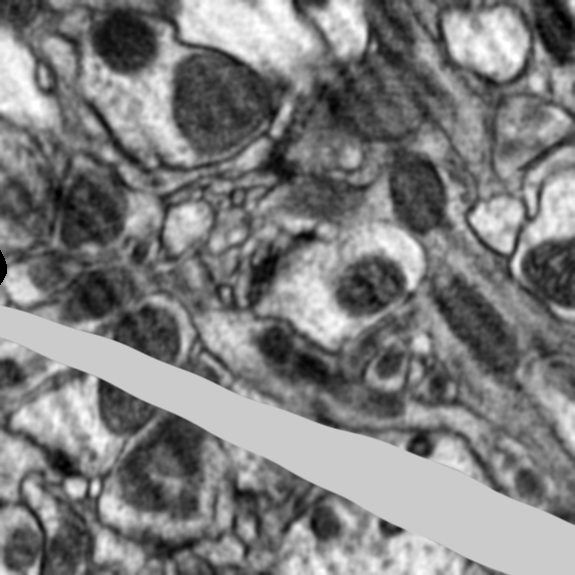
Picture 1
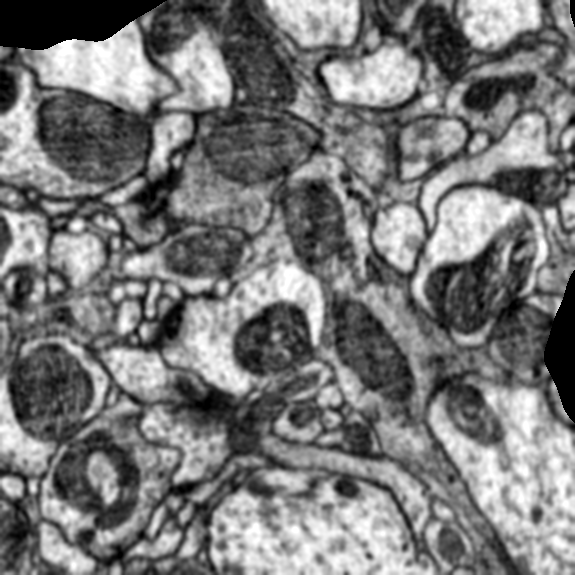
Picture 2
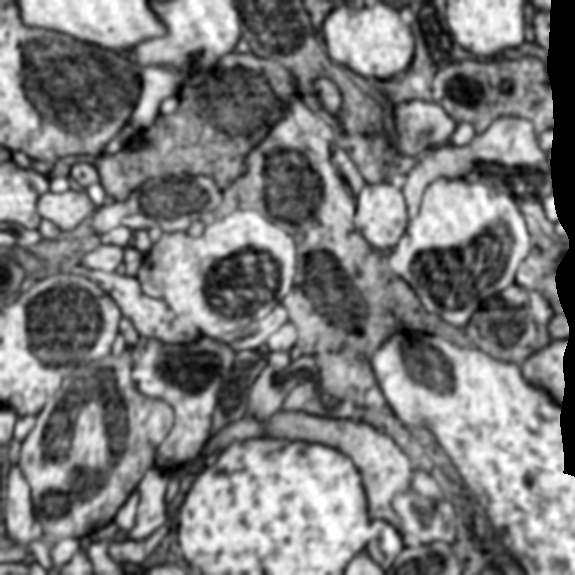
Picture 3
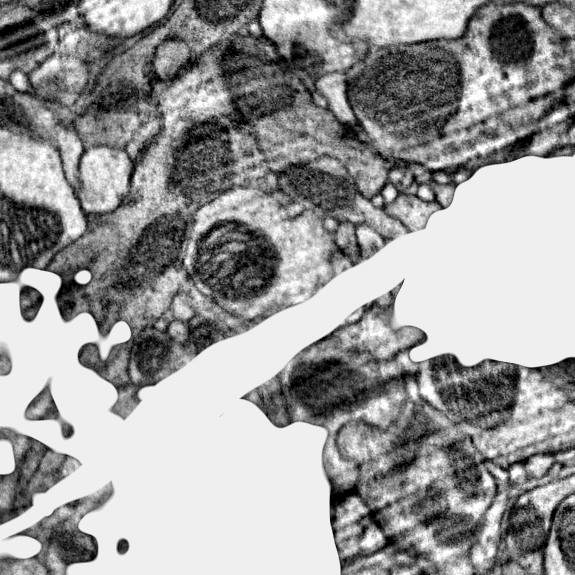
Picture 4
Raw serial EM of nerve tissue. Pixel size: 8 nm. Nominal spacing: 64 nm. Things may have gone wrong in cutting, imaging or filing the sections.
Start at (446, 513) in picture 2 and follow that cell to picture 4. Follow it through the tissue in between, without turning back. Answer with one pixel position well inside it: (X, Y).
(53, 459)

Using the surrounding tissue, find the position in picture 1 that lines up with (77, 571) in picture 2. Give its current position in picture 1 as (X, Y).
(128, 571)

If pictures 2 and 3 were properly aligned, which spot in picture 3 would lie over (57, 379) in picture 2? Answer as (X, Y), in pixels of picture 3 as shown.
(73, 310)

